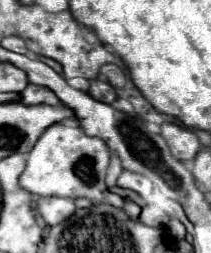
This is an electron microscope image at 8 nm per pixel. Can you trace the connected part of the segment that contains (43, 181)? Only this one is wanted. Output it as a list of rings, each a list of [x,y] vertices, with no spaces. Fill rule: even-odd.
[[[57,122],[41,134],[33,150],[27,154],[27,166],[19,176],[19,184],[35,196],[85,196],[93,202],[109,202],[117,208],[123,208],[123,198],[111,194],[105,186],[105,170],[109,166],[109,158],[111,152],[101,138],[87,136],[79,126]]]

